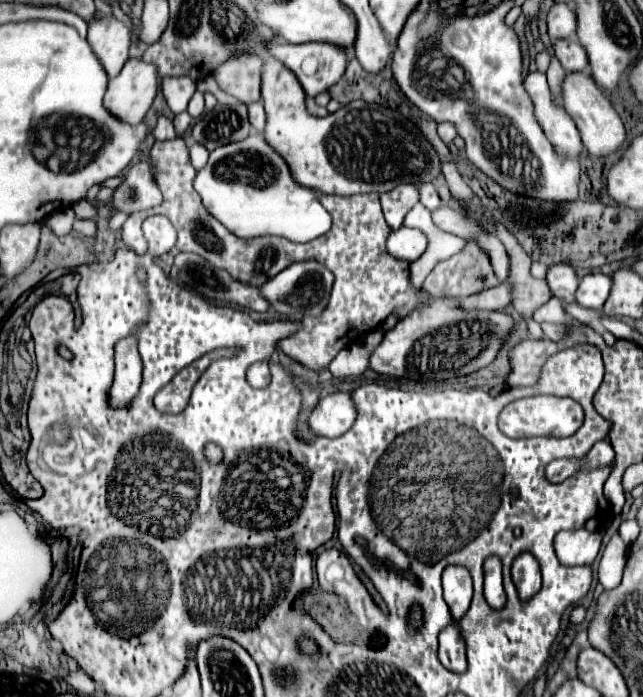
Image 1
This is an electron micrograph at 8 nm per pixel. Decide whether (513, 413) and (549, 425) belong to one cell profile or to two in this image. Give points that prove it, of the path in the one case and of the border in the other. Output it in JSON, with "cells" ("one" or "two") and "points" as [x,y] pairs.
{"cells":"one","points":[[522,428]]}

